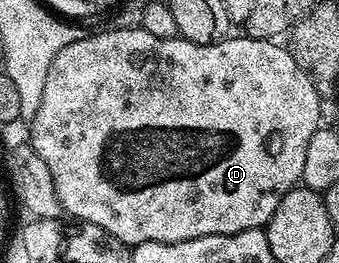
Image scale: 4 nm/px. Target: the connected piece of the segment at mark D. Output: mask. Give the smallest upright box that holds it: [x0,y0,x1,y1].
[30,27,322,247]

